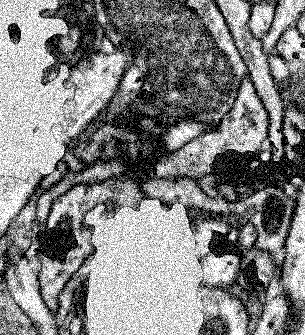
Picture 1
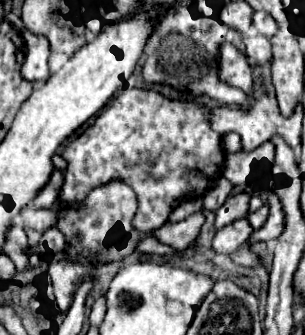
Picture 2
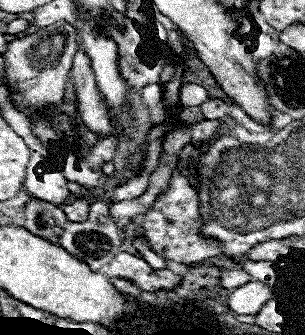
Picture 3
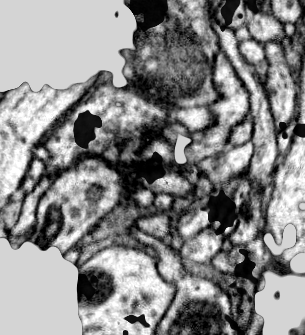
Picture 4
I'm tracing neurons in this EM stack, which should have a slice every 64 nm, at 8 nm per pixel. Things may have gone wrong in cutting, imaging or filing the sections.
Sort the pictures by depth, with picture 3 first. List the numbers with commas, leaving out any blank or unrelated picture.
3, 1, 4, 2

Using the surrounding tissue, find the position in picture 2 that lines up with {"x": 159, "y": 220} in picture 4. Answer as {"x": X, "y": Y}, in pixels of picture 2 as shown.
{"x": 183, "y": 227}

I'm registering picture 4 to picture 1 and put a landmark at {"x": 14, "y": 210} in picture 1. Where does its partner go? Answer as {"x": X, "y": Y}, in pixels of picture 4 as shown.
{"x": 2, "y": 208}

